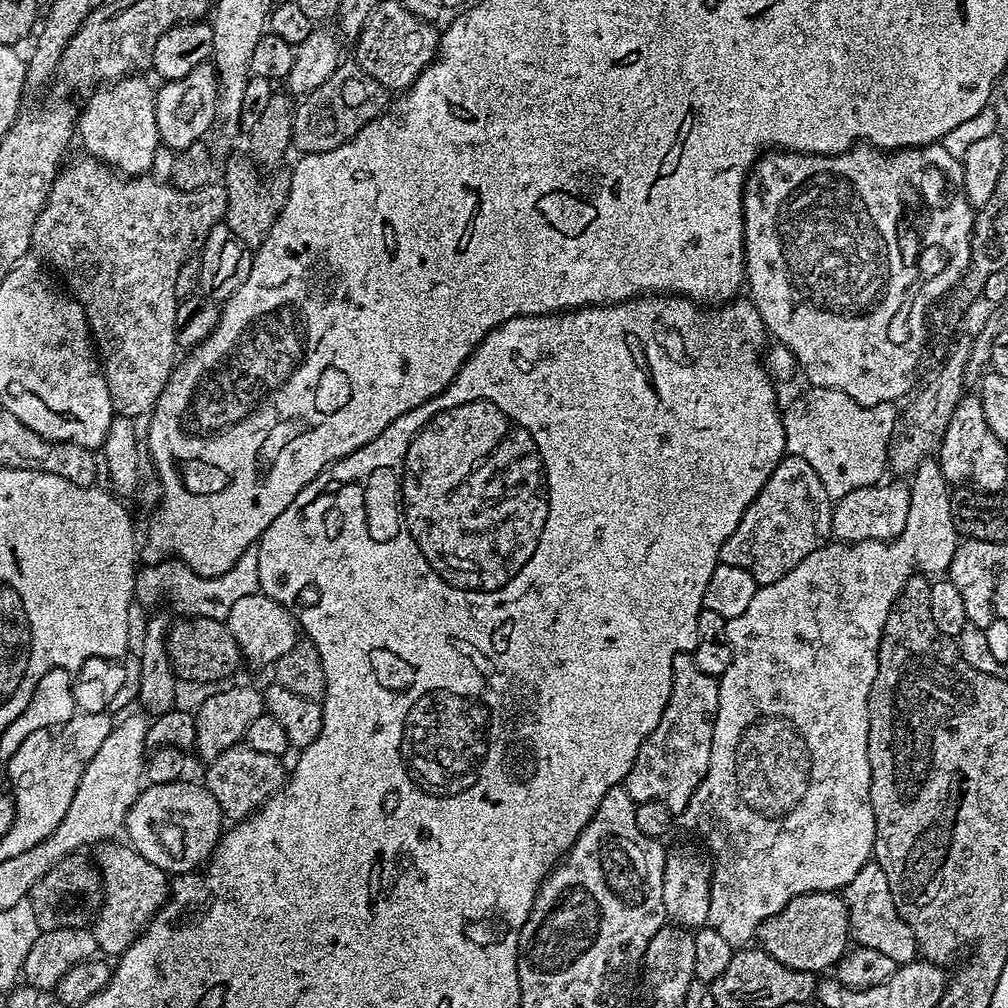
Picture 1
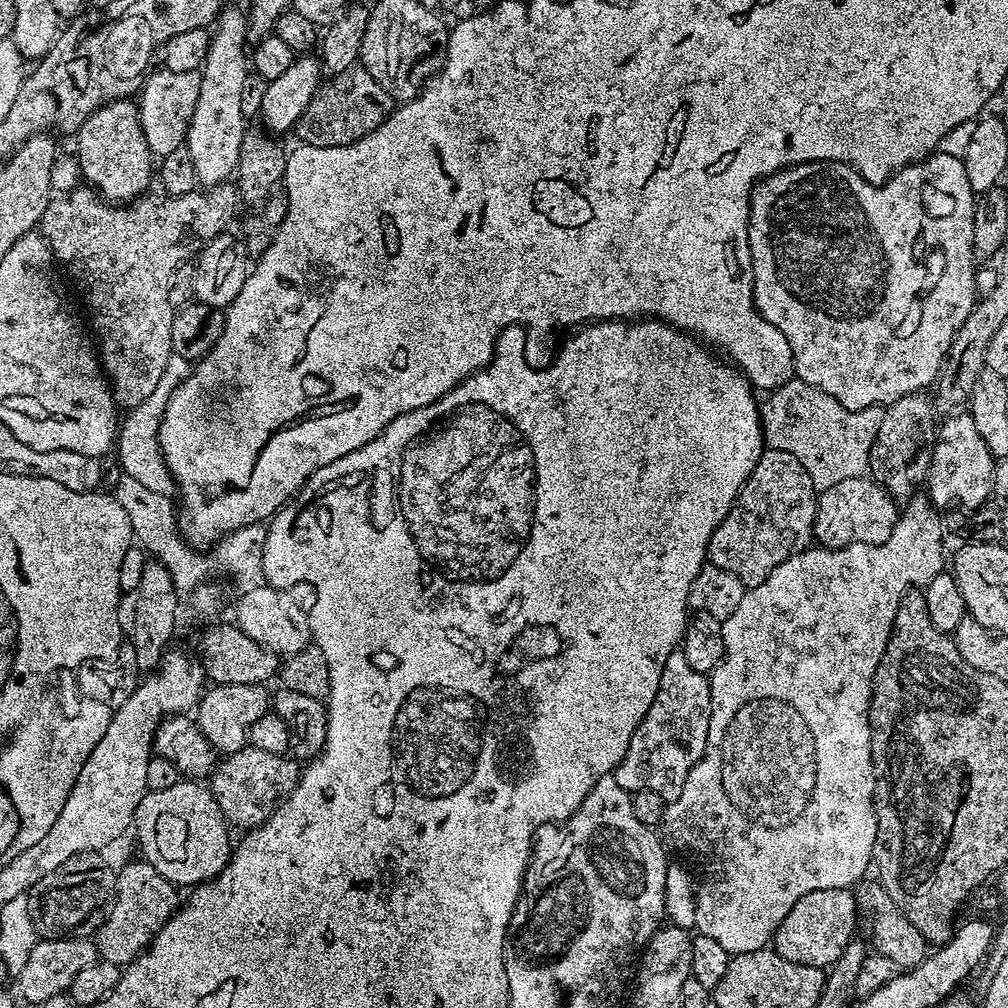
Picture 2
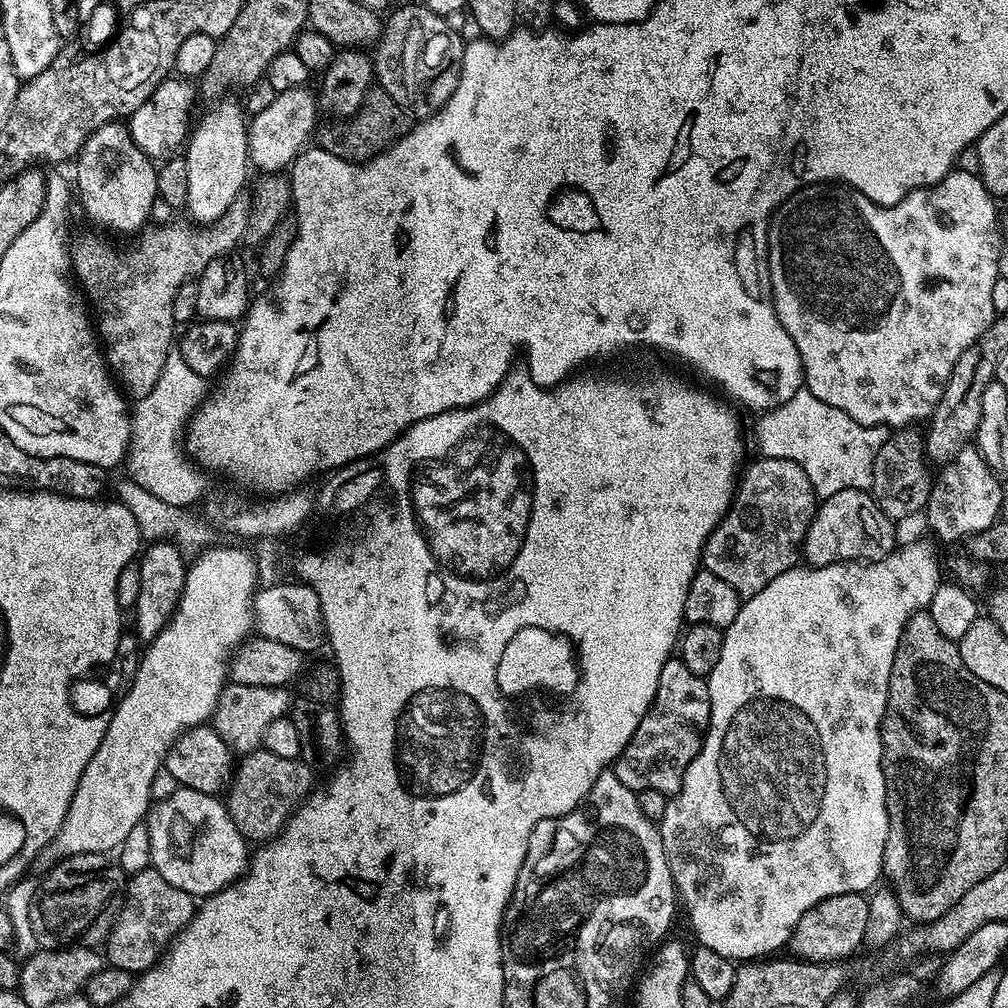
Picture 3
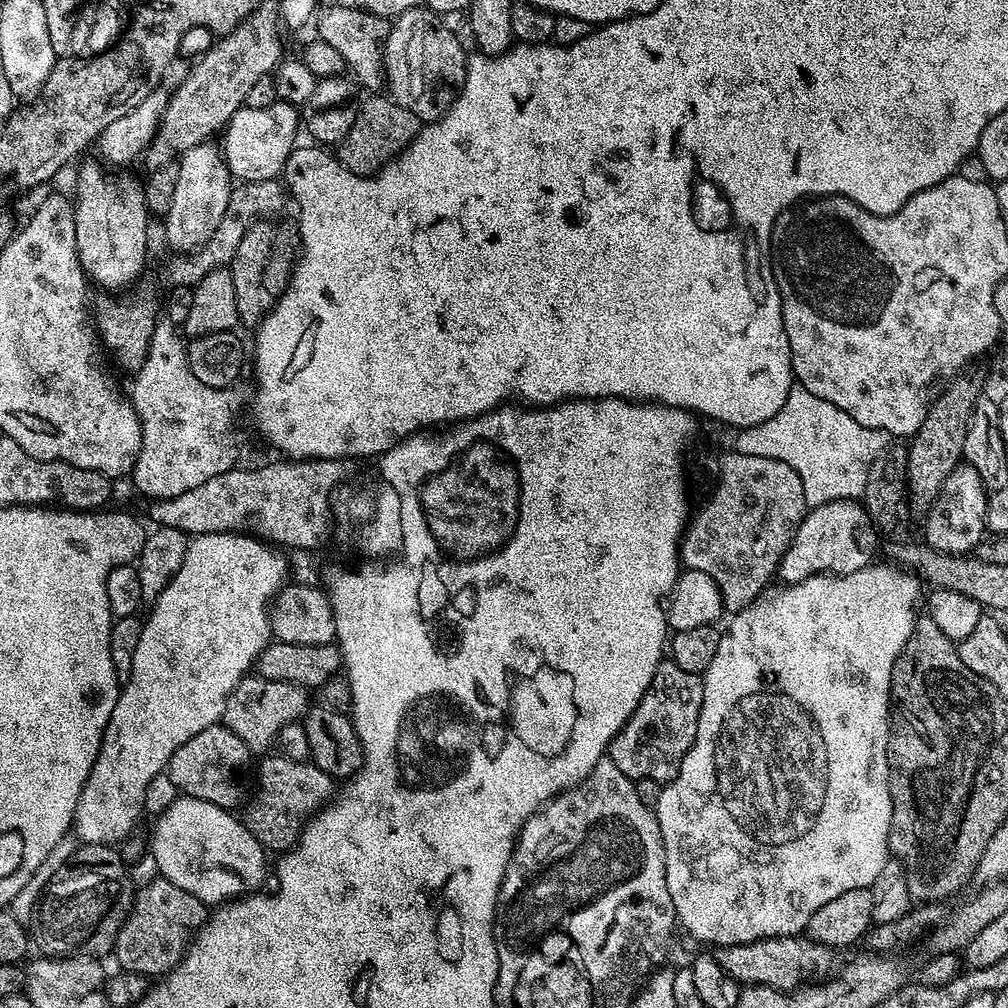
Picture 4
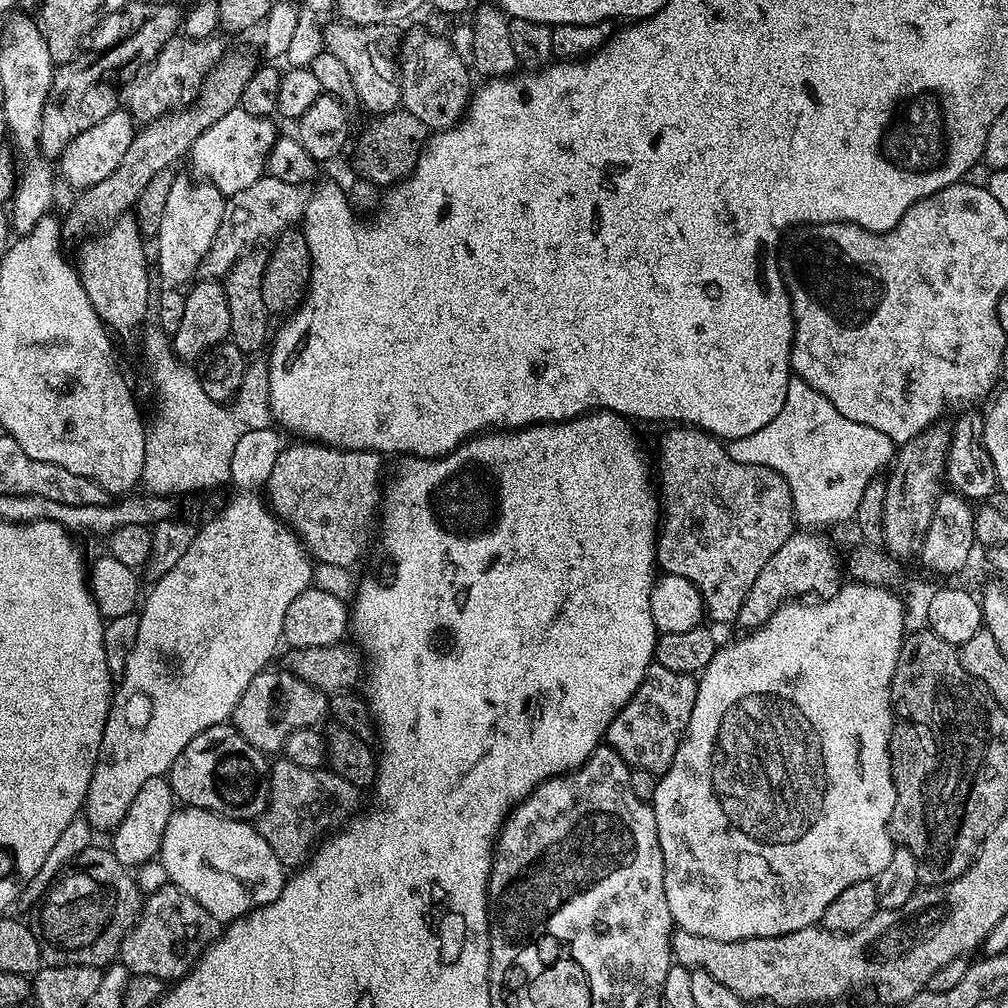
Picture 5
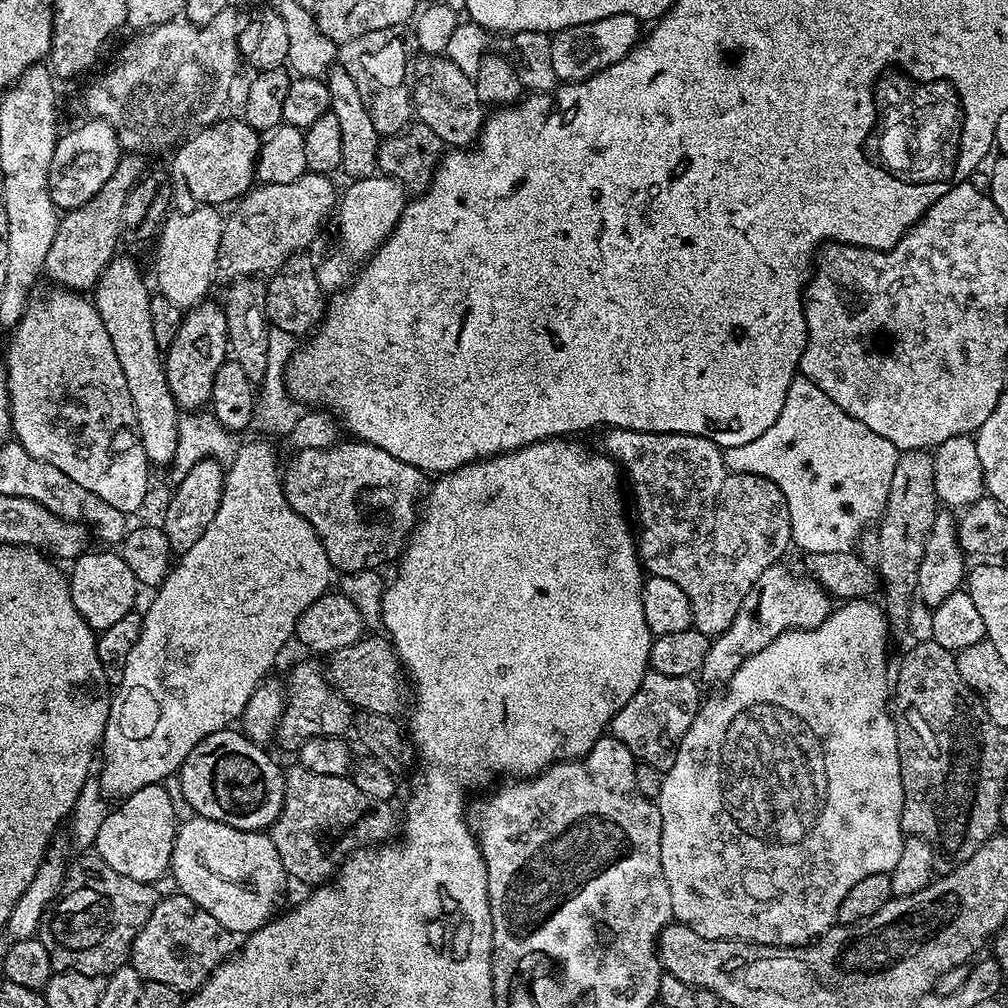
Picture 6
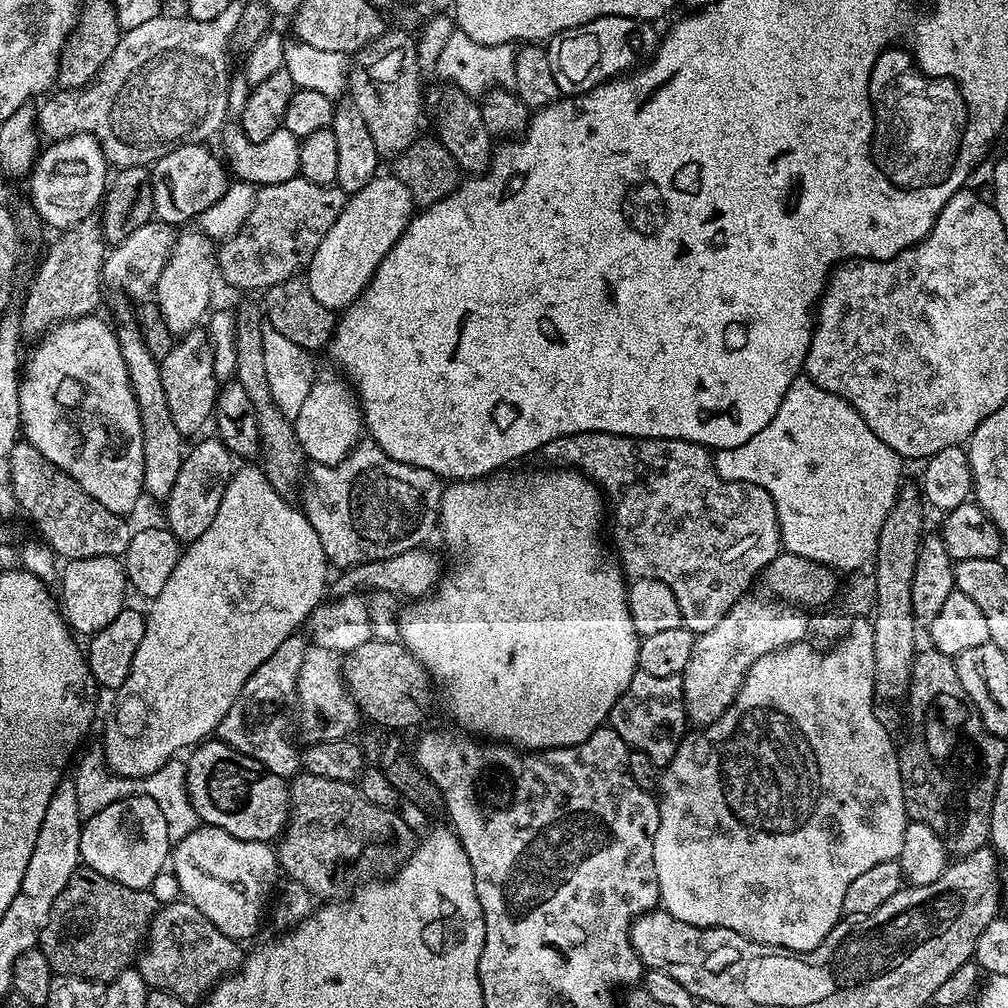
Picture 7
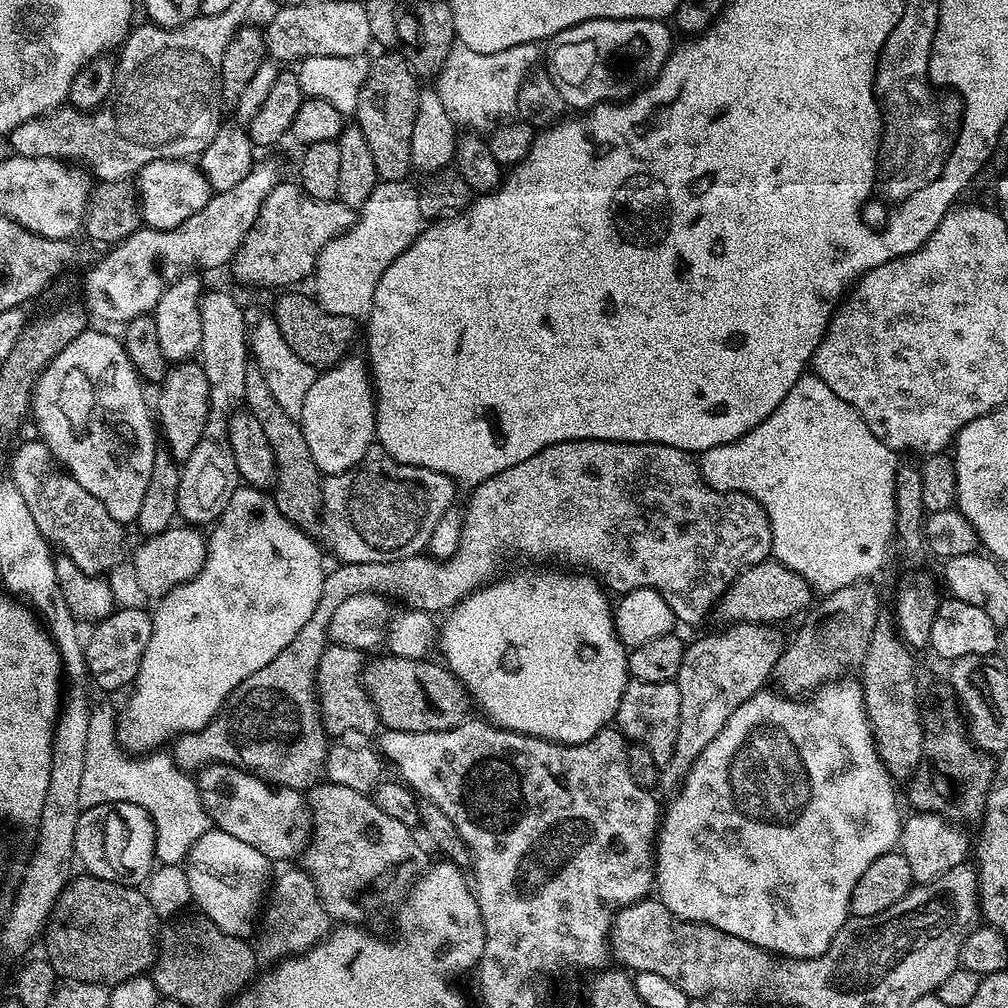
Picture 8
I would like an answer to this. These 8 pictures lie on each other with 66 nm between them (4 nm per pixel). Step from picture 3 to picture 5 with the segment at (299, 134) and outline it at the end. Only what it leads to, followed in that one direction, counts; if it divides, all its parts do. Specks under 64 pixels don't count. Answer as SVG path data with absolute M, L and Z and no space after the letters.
M238 106L230 110L230 114L222 114L192 147L190 161L193 170L200 175L197 177L213 184L225 198L238 194L238 190L246 190L246 186L254 186L254 182L266 174L268 155L278 139L278 131L272 123L269 117L246 114Z

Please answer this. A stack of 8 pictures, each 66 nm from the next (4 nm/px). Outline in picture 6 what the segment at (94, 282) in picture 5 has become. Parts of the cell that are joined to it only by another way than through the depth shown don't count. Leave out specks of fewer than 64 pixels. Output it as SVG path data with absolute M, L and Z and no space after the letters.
M124 256L113 257L107 267L104 268L98 283L92 292L92 301L102 318L103 326L113 343L114 354L118 357L118 364L122 374L126 377L127 390L131 401L134 402L134 416L138 421L139 437L142 438L143 450L151 465L167 467L171 465L176 452L178 436L178 420L180 417L180 405L177 403L170 390L169 380L166 378L163 363L162 350L154 340L153 323L150 319L150 291L137 264Z

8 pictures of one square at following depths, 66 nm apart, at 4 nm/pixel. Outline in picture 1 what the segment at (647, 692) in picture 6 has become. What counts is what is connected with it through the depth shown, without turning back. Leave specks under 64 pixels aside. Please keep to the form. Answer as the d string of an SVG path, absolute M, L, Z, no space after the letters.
M680 652L676 655L666 710L662 710L658 726L654 726L654 730L642 742L630 766L630 774L622 785L634 803L660 802L673 814L684 811L710 766L719 693L719 679L702 674L693 653Z

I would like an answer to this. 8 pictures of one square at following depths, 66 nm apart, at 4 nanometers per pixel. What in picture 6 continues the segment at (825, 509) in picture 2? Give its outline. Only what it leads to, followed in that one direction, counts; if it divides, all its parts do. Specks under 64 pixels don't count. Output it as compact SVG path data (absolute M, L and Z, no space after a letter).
M780 562L771 564L762 570L762 574L758 574L758 582L750 586L750 594L746 594L742 606L738 606L734 622L730 622L727 630L709 643L704 665L699 670L699 675L704 676L705 685L723 685L747 656L752 656L762 646L768 646L783 632L791 632L793 628L817 628L832 611L833 601L811 576L795 576L782 565Z

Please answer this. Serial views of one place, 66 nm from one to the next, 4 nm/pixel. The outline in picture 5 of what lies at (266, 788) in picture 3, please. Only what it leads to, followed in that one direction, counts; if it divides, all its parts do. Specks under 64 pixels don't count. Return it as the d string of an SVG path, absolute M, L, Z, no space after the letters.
M283 758L277 760L268 773L268 805L254 826L270 842L270 850L278 854L285 869L295 870L308 862L318 841L327 837L330 830L357 815L361 793L356 785L335 776L327 767L303 768Z

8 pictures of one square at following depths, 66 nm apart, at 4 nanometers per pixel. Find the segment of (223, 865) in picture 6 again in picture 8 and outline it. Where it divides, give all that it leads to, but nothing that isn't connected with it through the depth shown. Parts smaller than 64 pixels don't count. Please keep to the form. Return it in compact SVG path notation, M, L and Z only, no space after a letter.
M210 830L194 842L192 849L188 851L186 871L190 878L190 894L194 897L194 904L203 915L207 916L214 926L221 928L226 934L248 938L257 931L258 917L262 912L262 905L266 900L266 893L270 888L270 876L268 880L268 868L270 861L254 846L246 846L239 838L226 834L219 830Z

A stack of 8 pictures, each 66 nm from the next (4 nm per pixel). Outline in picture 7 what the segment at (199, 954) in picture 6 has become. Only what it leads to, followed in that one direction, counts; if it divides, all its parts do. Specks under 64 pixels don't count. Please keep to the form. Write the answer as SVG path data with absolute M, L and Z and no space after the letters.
M181 898L157 907L138 957L138 967L149 989L170 990L170 994L182 998L184 1005L196 1006L224 977L238 971L246 955L245 949L240 948L243 947L222 934L202 910Z

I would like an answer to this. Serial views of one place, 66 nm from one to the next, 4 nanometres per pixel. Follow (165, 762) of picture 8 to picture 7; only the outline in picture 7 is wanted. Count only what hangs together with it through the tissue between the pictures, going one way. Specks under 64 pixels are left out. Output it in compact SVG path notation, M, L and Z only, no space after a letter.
M99 747L92 748L81 758L80 765L77 766L76 773L74 773L78 810L81 817L87 818L98 814L98 810L102 810L104 805L110 803L111 800L119 800L121 796L135 796L139 793L139 795L148 796L154 802L158 802L158 810L162 810L162 818L166 818L166 830L170 834L170 838L174 842L181 840L198 827L198 817L190 802L190 794L186 786L185 771L185 761L173 758L154 774L137 781L129 780L127 776L117 776L109 772L104 762L103 751Z

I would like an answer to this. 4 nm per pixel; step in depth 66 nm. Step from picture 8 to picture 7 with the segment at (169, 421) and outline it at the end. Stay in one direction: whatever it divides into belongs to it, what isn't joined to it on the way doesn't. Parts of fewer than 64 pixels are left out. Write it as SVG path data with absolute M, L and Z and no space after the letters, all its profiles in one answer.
M203 327L191 328L185 336L173 343L170 354L159 361L162 387L166 392L166 401L170 416L174 418L177 430L184 438L195 437L204 423L216 411L216 393L218 381L214 370L214 350Z

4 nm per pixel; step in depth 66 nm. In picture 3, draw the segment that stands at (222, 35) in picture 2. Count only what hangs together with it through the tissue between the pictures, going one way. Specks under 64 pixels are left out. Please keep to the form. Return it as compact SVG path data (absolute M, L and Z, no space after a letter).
M223 100L213 103L209 107L213 108L197 124L195 121L182 152L182 159L186 162L186 196L183 207L188 208L189 214L193 216L191 219L200 226L212 224L220 218L230 202L234 202L234 198L241 195L249 183L246 113L239 103L231 104L230 101Z

